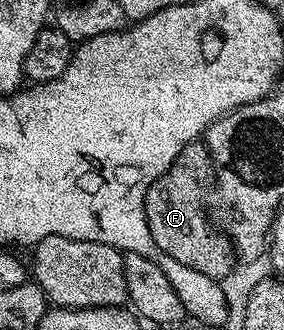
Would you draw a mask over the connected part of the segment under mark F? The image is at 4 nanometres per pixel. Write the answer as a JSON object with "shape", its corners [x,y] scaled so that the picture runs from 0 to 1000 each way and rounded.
{"shape":[[[690,430],[651,442],[651,455],[623,467],[609,503],[525,564],[511,600],[511,648],[553,745],[581,770],[595,770],[595,782],[623,782],[623,794],[785,855],[824,818],[827,800],[835,803],[835,767],[810,724],[785,724],[764,703],[743,709],[715,636],[715,591],[729,582],[729,555],[739,552],[743,533],[750,545],[757,530],[743,452],[725,433]]]}

